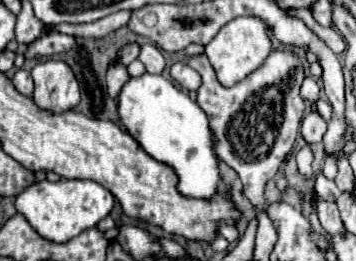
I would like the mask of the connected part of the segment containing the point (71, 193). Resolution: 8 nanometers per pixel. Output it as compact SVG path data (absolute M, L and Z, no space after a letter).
M61 179L57 183L39 181L27 187L17 199L17 211L27 217L29 225L37 229L37 233L53 243L65 243L79 235L81 231L95 227L103 217L113 209L113 195L95 181L79 181L79 179Z

